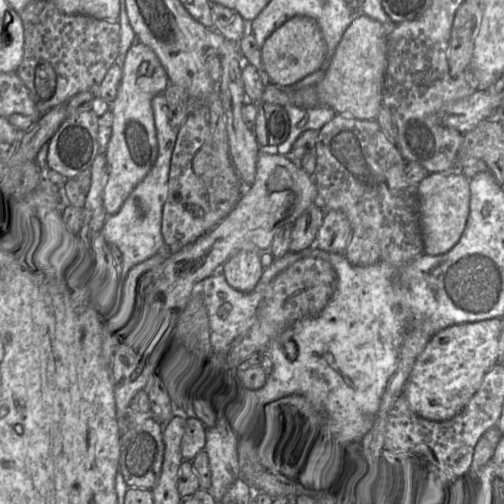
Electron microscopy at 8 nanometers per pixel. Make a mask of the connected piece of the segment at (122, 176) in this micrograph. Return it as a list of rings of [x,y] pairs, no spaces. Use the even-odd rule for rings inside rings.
[[[134,43],[122,65],[117,96],[110,105],[113,113],[112,134],[105,153],[108,180],[103,194],[107,216],[116,215],[134,188],[152,169],[158,156],[158,141],[152,108],[153,98],[164,93],[169,84],[167,73],[154,51],[143,43]]]

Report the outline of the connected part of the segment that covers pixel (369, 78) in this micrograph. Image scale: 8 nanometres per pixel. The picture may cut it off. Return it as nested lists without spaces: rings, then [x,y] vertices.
[[[363,13],[358,14],[340,40],[331,63],[320,82],[294,92],[284,92],[274,86],[266,86],[261,103],[280,106],[293,105],[303,109],[326,106],[337,114],[360,120],[376,119],[383,105],[390,33],[383,23]]]

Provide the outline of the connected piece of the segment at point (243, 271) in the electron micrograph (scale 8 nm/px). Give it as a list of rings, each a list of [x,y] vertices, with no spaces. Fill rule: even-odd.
[[[250,250],[239,251],[222,266],[221,273],[233,289],[250,293],[262,278],[268,257],[272,255]]]

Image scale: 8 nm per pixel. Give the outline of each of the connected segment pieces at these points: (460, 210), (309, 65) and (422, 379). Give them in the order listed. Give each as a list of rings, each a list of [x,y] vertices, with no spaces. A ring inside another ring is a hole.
[[[460,169],[432,173],[418,185],[424,252],[431,256],[448,253],[460,240],[470,213],[470,180]]]
[[[296,15],[277,28],[261,47],[264,69],[272,81],[279,85],[291,85],[318,70],[325,59],[326,43],[321,29],[311,17]]]
[[[494,318],[454,325],[432,336],[418,357],[404,388],[404,395],[412,412],[434,422],[446,422],[459,415],[480,389],[485,375],[498,363],[501,331],[502,319]]]

